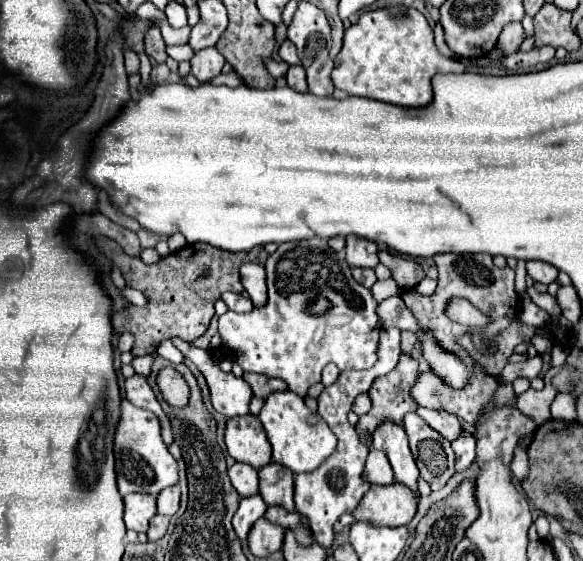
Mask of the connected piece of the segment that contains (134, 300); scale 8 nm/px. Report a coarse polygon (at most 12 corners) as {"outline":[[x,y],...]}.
{"outline":[[124,287],[122,297],[132,305],[144,305],[146,297],[130,287]]}

